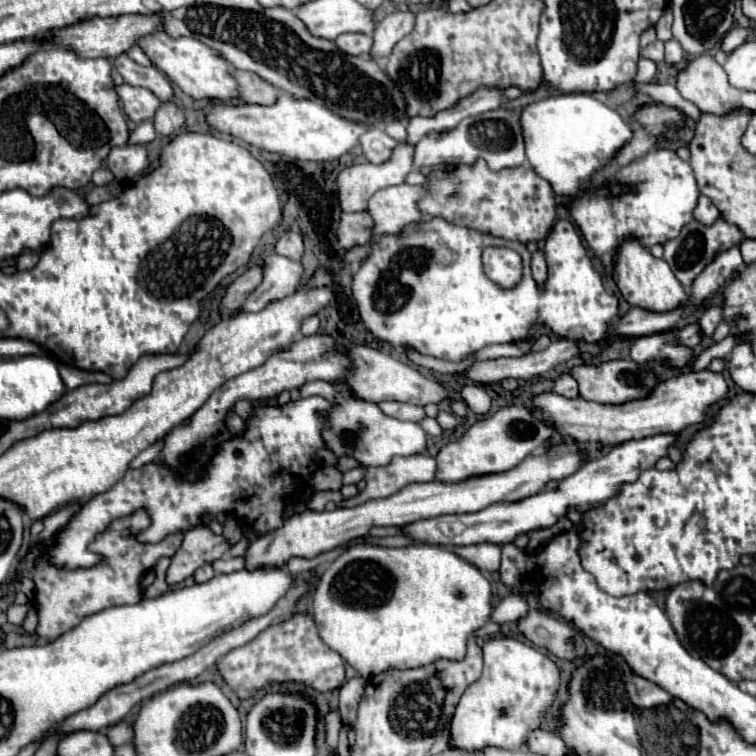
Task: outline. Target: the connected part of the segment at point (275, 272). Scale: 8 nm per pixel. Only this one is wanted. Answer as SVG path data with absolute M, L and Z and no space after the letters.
M268 255L260 265L262 283L248 295L242 311L260 311L270 301L292 295L304 279L302 265L282 255Z

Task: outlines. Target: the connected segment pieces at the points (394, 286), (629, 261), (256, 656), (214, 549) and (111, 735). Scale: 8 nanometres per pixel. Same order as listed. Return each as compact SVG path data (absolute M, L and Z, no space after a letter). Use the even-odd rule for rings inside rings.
M442 217L424 221L420 225L408 225L402 235L384 235L376 241L372 255L360 265L354 275L352 295L358 305L360 319L364 327L378 339L388 341L396 347L410 345L424 355L432 355L446 361L462 361L468 355L480 351L494 343L518 343L528 337L530 327L546 325L556 337L578 339L586 343L596 343L606 339L612 323L618 319L618 297L608 293L602 283L602 275L594 269L592 259L582 245L580 235L568 219L558 219L548 235L548 277L546 285L536 285L530 273L530 253L524 243L494 237L490 233L480 233L470 227L458 227ZM490 245L504 245L514 249L524 263L522 279L512 289L502 289L494 285L480 267L480 255Z
M626 239L616 249L614 273L616 273L616 283L622 297L634 307L644 307L644 309L662 313L668 309L676 309L676 305L682 305L686 301L686 293L680 281L674 277L670 265L664 259L654 257L638 239Z
M296 613L284 623L270 625L248 645L228 651L218 661L216 671L238 699L248 699L272 683L302 683L314 691L332 691L344 683L344 661L322 643L310 613Z
M208 525L190 529L184 535L184 541L176 555L170 557L170 567L166 571L168 585L186 581L198 567L220 559L228 549L230 545L226 543L226 539L222 535L214 535Z
M126 721L108 727L106 733L108 733L108 739L112 741L112 745L116 745L116 747L118 747L118 745L124 745L124 743L128 743L128 741L132 741L132 737L134 737L132 723L126 723Z

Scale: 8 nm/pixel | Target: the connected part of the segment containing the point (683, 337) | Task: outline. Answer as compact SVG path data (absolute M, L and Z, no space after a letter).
M690 323L680 331L680 341L684 341L684 345L698 345L704 339L702 335L702 327L698 323Z

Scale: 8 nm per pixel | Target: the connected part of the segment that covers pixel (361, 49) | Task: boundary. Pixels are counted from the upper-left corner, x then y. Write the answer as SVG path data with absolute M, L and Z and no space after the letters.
M344 33L334 43L348 55L366 57L372 51L372 37L364 33Z

